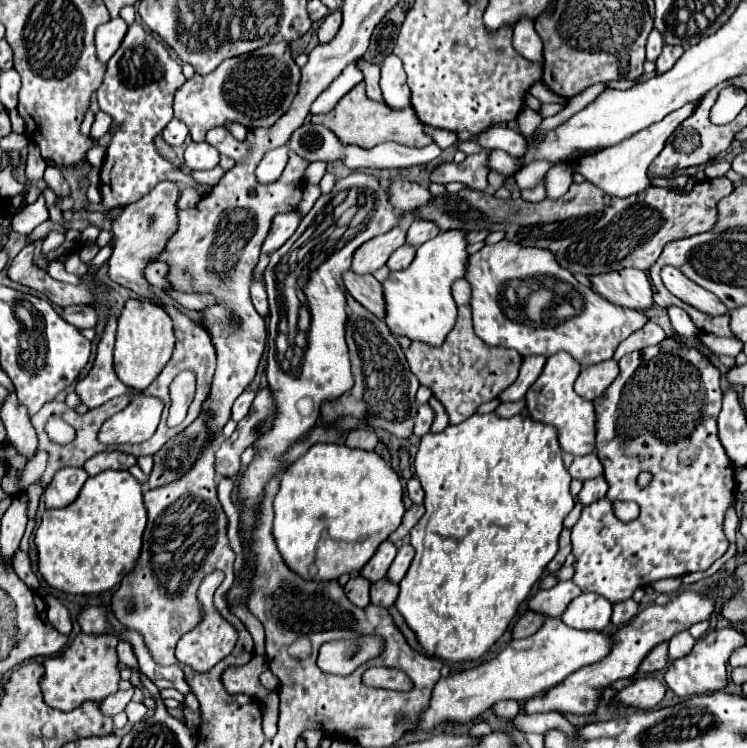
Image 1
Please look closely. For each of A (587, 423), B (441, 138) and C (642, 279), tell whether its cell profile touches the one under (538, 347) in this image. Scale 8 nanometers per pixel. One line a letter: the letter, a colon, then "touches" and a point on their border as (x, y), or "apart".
A: touches (569, 356)
B: apart
C: touches (617, 305)

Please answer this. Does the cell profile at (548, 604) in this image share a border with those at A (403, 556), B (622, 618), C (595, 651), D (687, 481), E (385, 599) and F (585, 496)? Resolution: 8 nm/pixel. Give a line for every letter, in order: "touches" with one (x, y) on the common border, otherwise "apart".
A: apart
B: apart
C: touches (553, 616)
D: touches (577, 585)
E: apart
F: apart

